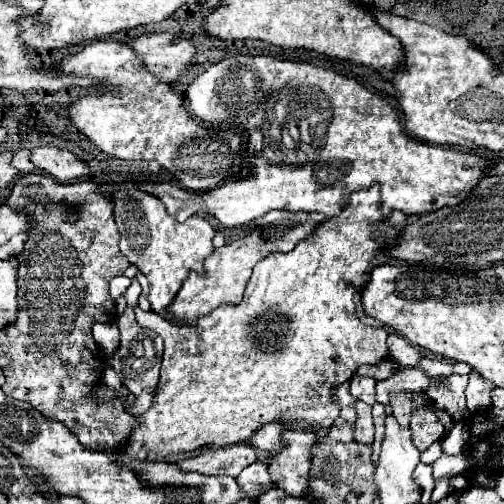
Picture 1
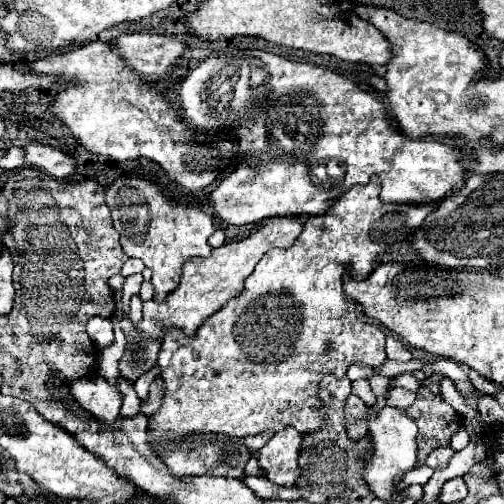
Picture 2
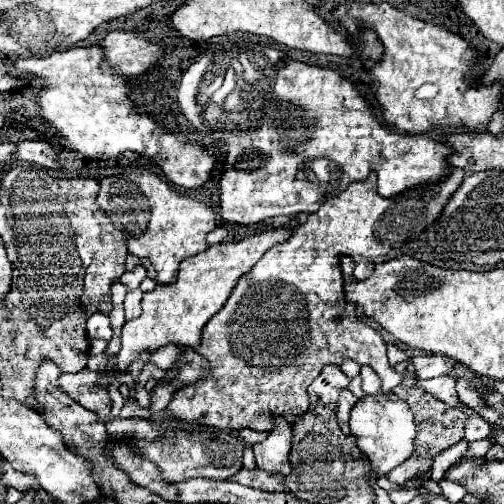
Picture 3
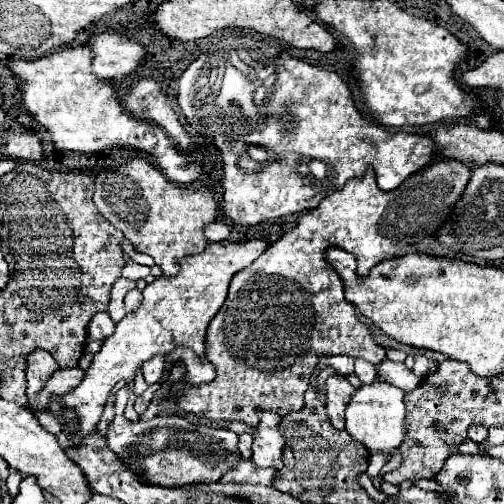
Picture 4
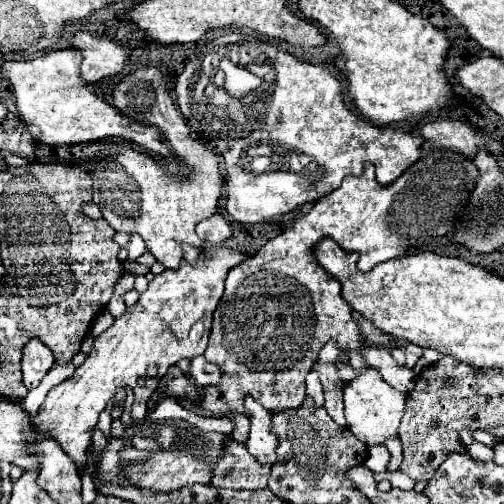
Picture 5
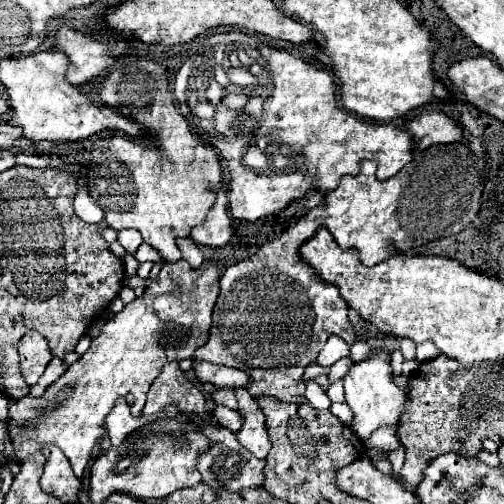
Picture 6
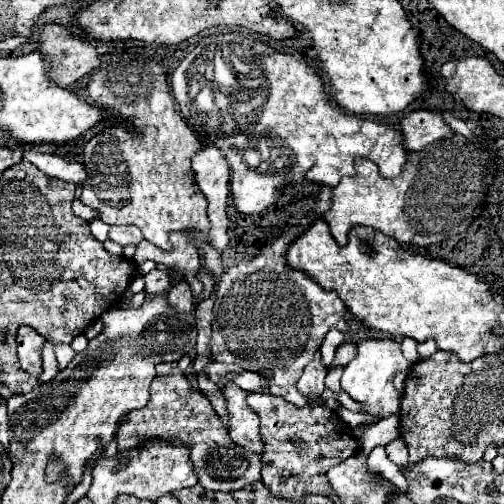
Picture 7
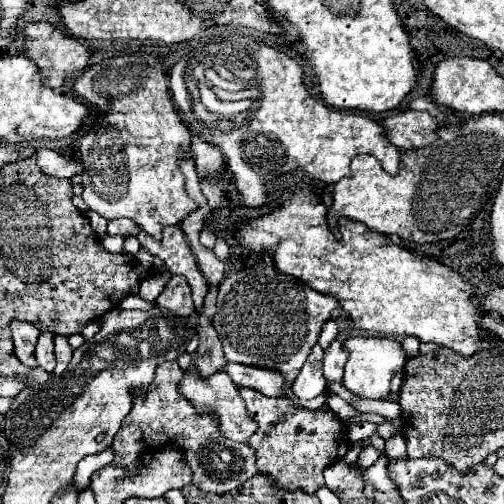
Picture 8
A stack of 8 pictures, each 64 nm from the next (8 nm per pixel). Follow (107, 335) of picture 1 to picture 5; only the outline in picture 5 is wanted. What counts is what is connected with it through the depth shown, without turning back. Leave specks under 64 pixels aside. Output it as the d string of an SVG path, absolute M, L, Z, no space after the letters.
M100 312L98 316L96 316L96 320L94 320L94 324L92 324L92 328L90 328L90 336L92 338L96 338L96 336L100 336L104 330L108 330L110 326L114 324L114 316L110 314L110 312Z

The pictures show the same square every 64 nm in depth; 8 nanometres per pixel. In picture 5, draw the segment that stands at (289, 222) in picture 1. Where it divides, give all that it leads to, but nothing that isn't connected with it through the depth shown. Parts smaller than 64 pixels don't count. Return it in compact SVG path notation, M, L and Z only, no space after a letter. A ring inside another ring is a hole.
M208 246L200 250L196 264L182 260L178 270L164 270L162 274L154 276L140 300L126 308L126 312L116 318L108 332L94 338L94 348L86 362L76 368L76 376L48 392L42 410L32 416L32 420L36 420L36 430L58 440L62 450L82 468L88 446L92 444L92 432L98 424L98 416L114 398L116 388L134 390L131 417L143 419L148 410L148 400L157 389L159 378L168 372L168 368L182 358L204 354L210 336L212 314L224 294L226 274L236 264L242 264L250 254L254 252L226 246ZM148 364L160 364L156 378L146 376ZM138 378L144 378L148 386L140 388Z

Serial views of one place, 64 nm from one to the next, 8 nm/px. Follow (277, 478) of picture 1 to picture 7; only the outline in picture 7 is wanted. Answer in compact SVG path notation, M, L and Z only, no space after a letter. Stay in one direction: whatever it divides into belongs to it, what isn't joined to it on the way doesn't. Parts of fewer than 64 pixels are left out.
M236 384L222 386L220 392L224 394L228 410L230 410L230 430L228 432L230 432L232 440L250 452L262 454L264 442L260 436L260 418L248 406L246 392Z

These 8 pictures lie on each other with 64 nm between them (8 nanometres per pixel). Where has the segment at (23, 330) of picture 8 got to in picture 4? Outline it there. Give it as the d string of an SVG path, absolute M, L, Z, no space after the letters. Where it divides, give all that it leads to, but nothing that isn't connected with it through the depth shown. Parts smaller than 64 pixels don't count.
M34 352L28 356L28 398L31 408L38 408L38 392L46 386L48 378L58 370L60 366L48 352Z

